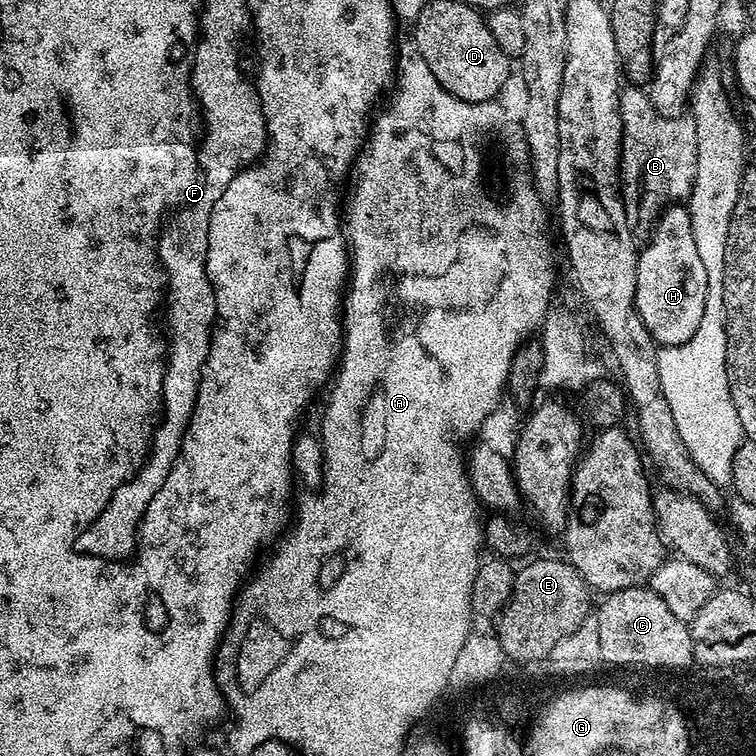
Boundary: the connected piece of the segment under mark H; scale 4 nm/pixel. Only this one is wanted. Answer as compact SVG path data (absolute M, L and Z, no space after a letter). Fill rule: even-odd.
M669 206L656 221L648 245L639 249L636 305L646 330L657 345L669 348L685 344L696 333L706 310L706 266L698 255L701 241L694 234L687 207Z

